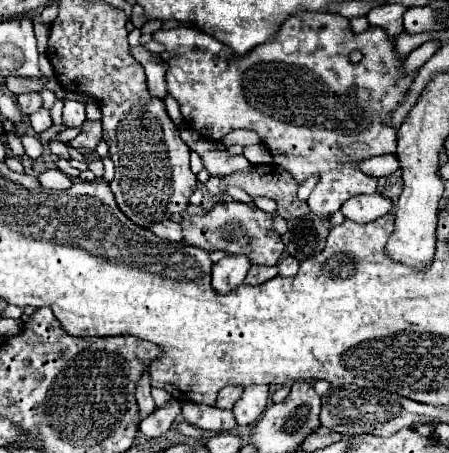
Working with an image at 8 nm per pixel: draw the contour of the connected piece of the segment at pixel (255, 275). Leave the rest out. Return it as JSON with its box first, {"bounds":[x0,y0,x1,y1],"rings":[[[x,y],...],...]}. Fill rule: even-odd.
{"bounds":[244,266,278,286],"rings":[[[250,266],[244,284],[250,284],[250,286],[264,284],[274,276],[278,276],[278,268],[276,266]]]}

